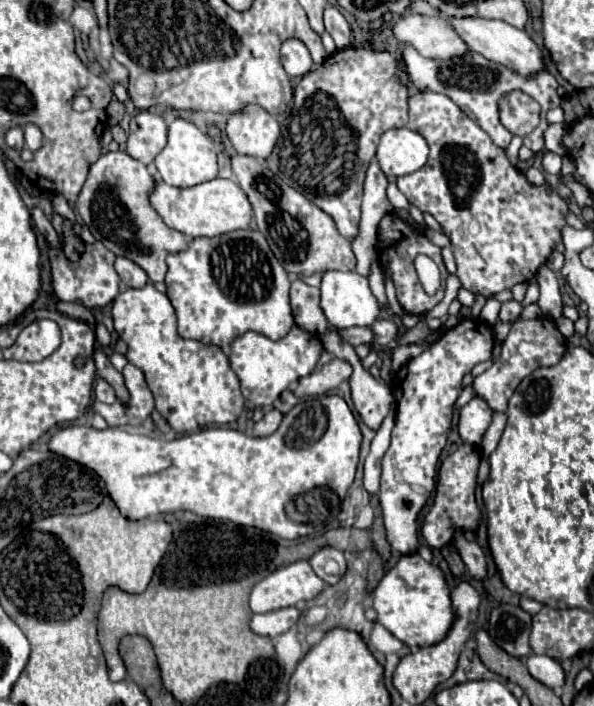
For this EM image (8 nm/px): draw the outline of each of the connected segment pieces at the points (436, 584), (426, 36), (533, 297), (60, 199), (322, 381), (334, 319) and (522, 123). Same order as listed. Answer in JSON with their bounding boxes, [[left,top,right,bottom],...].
[[372,554,454,648],[392,12,468,60],[521,279,539,307],[52,194,76,222],[294,350,352,396],[320,270,380,328],[500,92,540,134]]

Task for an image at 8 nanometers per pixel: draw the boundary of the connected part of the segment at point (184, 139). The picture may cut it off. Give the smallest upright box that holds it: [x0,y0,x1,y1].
[154,118,220,188]

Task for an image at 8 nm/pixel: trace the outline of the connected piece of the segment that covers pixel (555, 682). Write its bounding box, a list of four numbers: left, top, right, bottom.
[526,654,564,688]

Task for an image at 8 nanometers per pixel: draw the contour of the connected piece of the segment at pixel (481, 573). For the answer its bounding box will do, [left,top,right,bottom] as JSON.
[452,532,486,578]

